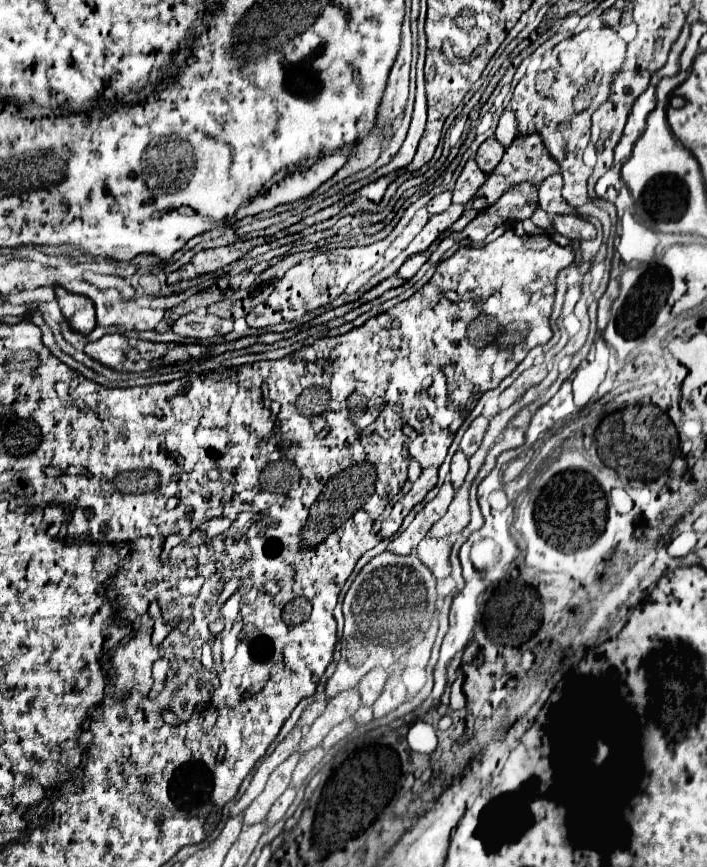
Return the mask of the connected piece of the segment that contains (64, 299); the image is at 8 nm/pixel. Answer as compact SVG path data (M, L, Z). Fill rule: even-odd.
M61 286L55 288L55 296L57 296L59 308L61 308L65 320L69 322L69 326L75 332L87 334L97 326L95 308L93 308L93 302L89 298L79 296L79 294L71 294L71 292L63 290Z

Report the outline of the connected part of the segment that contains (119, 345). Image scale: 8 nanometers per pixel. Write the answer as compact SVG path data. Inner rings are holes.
M105 334L101 340L87 344L85 354L117 372L141 372L153 362L159 362L169 348L169 344L125 338L121 334Z

